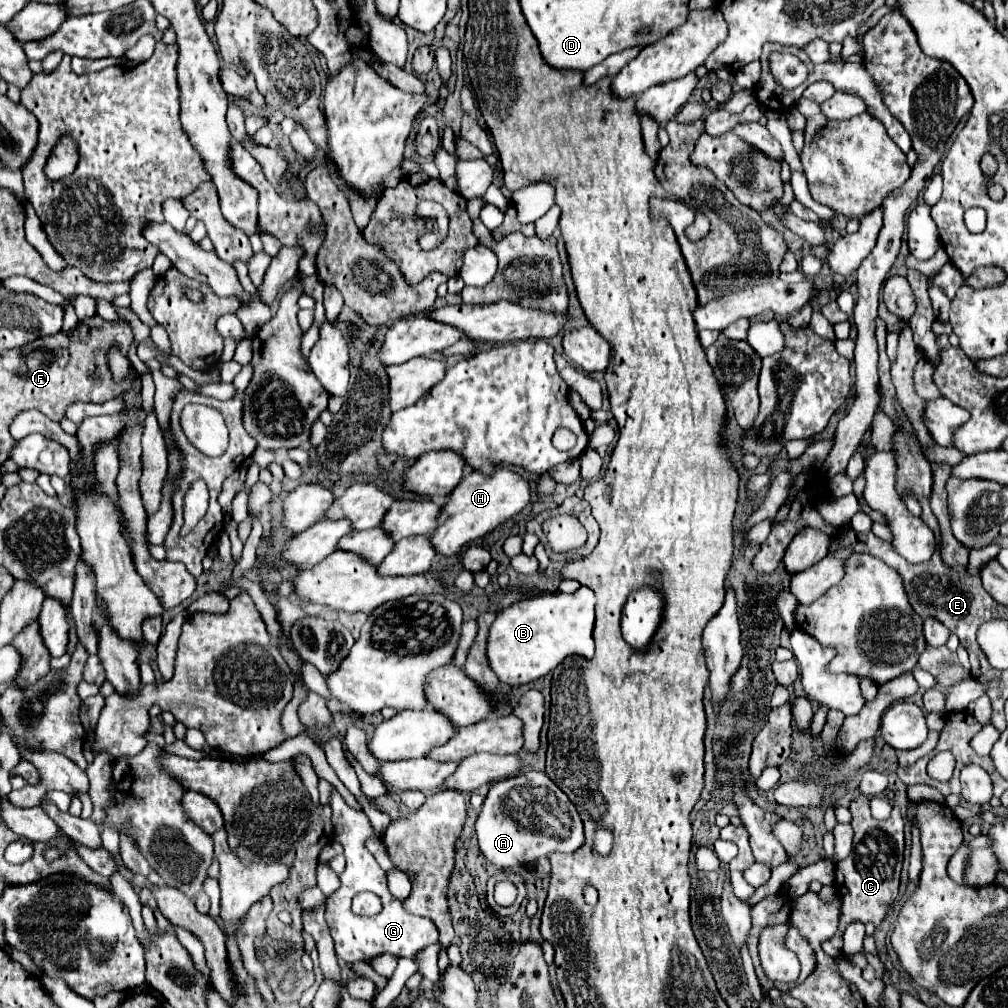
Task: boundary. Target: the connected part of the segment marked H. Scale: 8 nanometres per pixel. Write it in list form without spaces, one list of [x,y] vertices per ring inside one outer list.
[[[494,466],[492,474],[482,474],[474,470],[462,478],[456,490],[450,492],[438,518],[438,528],[430,536],[430,540],[438,554],[454,556],[462,548],[474,544],[478,538],[482,538],[484,534],[492,532],[500,524],[516,516],[528,504],[530,504],[530,484],[520,474],[504,466]]]

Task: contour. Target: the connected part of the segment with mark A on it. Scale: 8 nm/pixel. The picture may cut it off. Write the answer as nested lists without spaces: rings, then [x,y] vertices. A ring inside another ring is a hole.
[[[508,778],[508,782],[496,782],[496,786],[490,786],[490,792],[488,792],[484,804],[482,804],[482,810],[480,810],[478,820],[476,820],[476,834],[478,834],[478,846],[480,846],[482,854],[486,856],[486,860],[492,862],[500,870],[508,870],[508,868],[514,868],[514,866],[526,866],[526,864],[534,862],[536,858],[544,858],[544,856],[548,856],[552,852],[558,852],[558,850],[564,852],[564,854],[576,852],[585,841],[583,823],[568,796],[564,794],[564,801],[566,801],[570,817],[573,821],[570,828],[570,836],[568,840],[556,840],[552,836],[544,836],[540,832],[532,832],[530,828],[520,830],[516,826],[516,822],[502,810],[504,796],[512,788],[518,788],[518,786],[520,786],[520,780],[516,780],[516,778]]]

